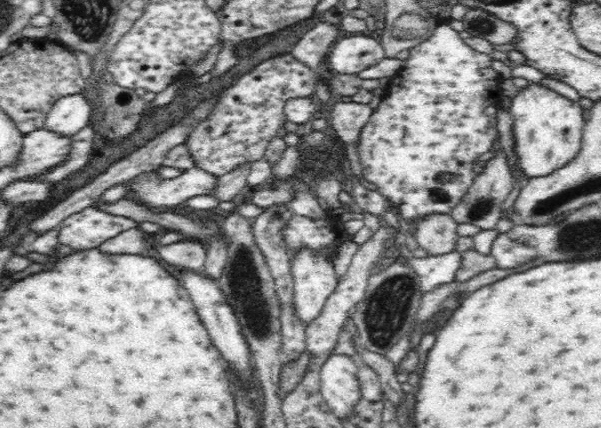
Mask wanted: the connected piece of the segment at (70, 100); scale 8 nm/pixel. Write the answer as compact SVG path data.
M82 94L66 96L60 98L57 102L54 102L53 106L51 106L49 112L47 112L43 119L42 129L59 138L69 138L81 129L88 128L89 120L90 108L87 101L84 99L84 96L82 96Z

